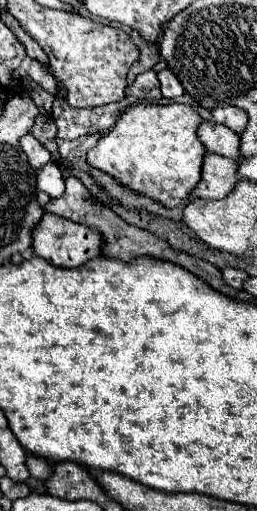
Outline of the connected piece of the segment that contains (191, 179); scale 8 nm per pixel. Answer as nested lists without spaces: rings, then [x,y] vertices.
[[[137,104],[123,112],[115,126],[95,148],[87,152],[87,162],[115,178],[121,186],[143,194],[165,208],[185,204],[201,178],[205,148],[197,138],[199,114],[185,104]]]

